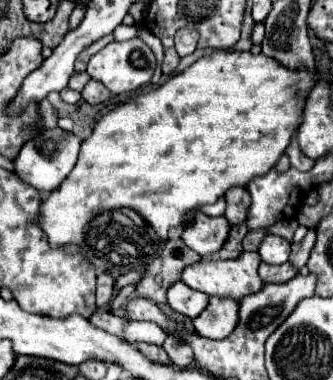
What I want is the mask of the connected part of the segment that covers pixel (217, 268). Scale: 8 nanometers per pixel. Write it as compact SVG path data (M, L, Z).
M242 252L242 256L238 260L208 260L202 258L198 264L192 264L188 268L184 268L182 272L182 282L188 284L194 290L200 290L208 296L220 296L220 298L234 298L236 302L240 302L244 296L256 294L264 288L262 278L258 276L258 266L260 266L260 254L258 252Z

